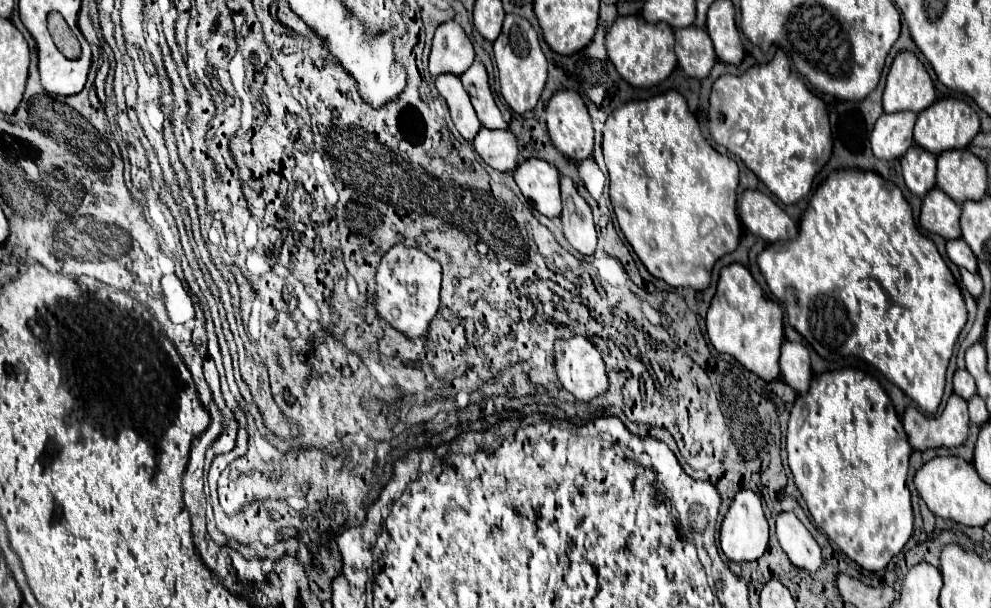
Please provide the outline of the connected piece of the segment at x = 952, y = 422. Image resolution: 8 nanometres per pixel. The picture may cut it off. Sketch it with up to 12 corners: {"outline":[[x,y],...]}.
{"outline":[[954,393],[942,415],[906,407],[912,449],[958,447],[968,437],[968,407]]}

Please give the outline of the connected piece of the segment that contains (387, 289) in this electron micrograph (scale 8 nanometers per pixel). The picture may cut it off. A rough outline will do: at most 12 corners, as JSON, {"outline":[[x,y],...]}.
{"outline":[[394,245],[376,271],[380,319],[422,339],[440,311],[442,269]]}

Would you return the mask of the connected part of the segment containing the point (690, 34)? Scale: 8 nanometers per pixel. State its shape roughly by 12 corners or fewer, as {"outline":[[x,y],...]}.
{"outline":[[674,29],[678,65],[704,79],[716,63],[706,29]]}

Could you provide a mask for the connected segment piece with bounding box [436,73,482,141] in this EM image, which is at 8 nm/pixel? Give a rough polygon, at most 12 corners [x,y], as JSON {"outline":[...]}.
{"outline":[[442,73],[436,89],[450,107],[454,127],[472,141],[480,131],[460,77]]}

